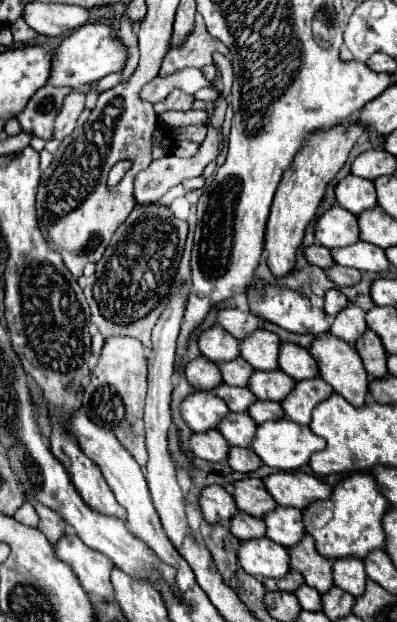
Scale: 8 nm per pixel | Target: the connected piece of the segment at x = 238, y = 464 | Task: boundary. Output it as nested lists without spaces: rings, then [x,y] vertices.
[[[230,448],[228,464],[236,472],[250,474],[250,472],[254,472],[254,470],[258,470],[262,466],[262,460],[250,448]]]

